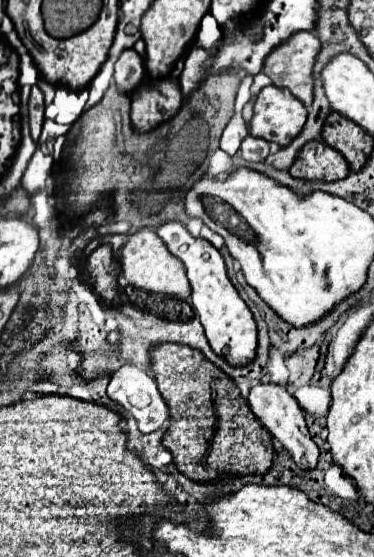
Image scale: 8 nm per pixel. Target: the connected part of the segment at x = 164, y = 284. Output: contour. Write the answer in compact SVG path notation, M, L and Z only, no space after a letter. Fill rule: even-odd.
M142 229L142 231L130 235L126 247L120 253L120 269L122 269L122 275L126 277L126 281L136 289L166 295L166 297L176 297L182 301L186 301L192 293L184 265L168 251L166 243L154 231Z

